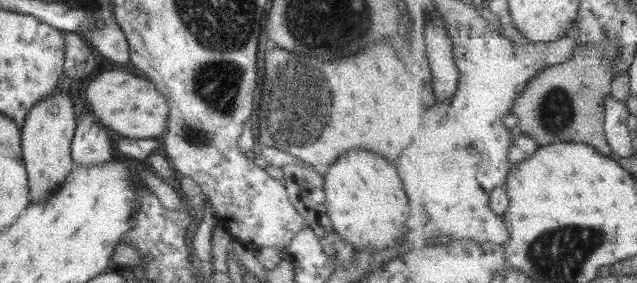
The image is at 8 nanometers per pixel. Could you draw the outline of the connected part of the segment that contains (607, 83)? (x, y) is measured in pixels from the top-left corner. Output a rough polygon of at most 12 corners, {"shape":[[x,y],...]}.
{"shape":[[613,40],[542,69],[511,114],[540,146],[612,149]]}

